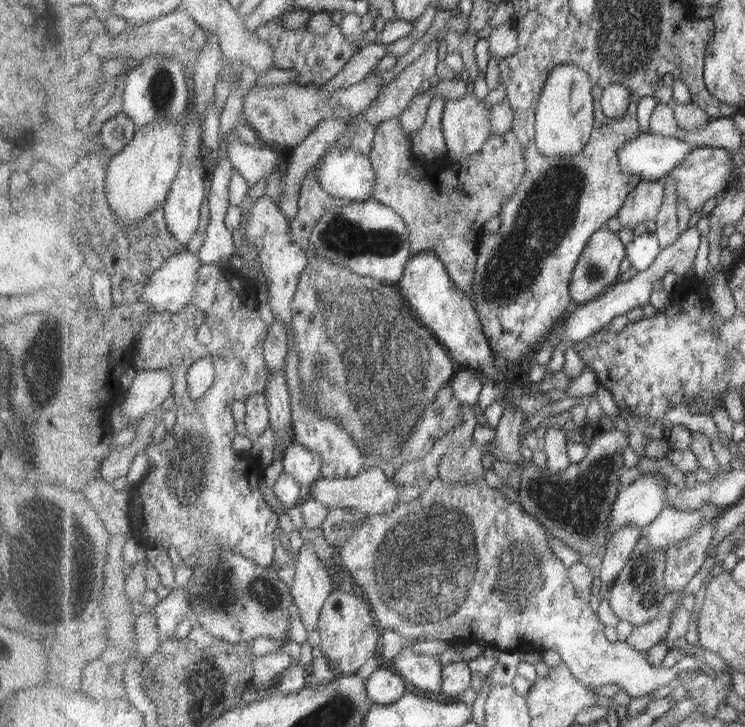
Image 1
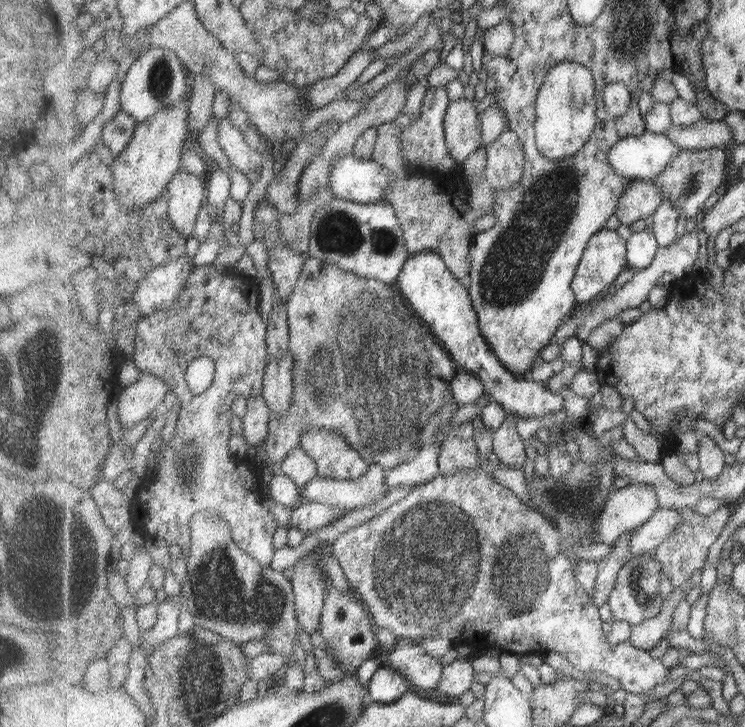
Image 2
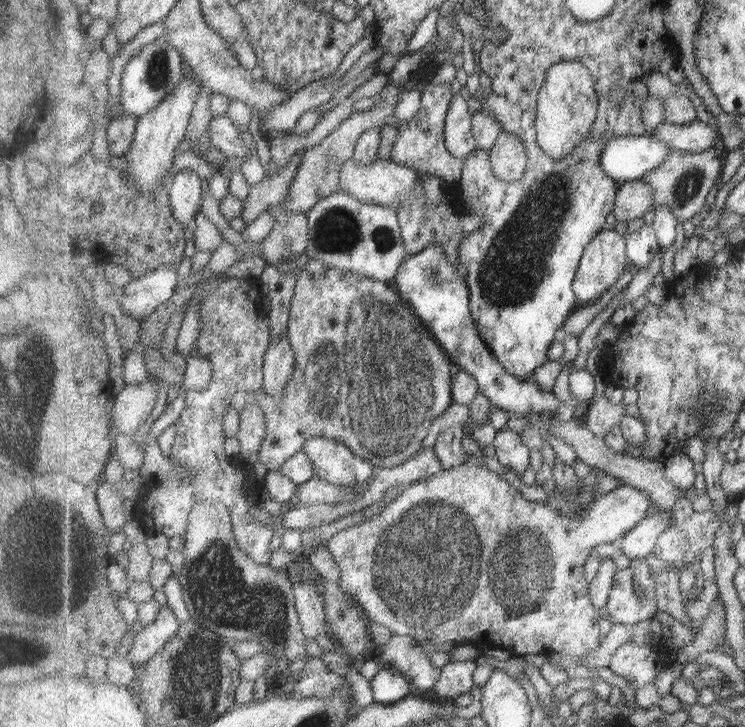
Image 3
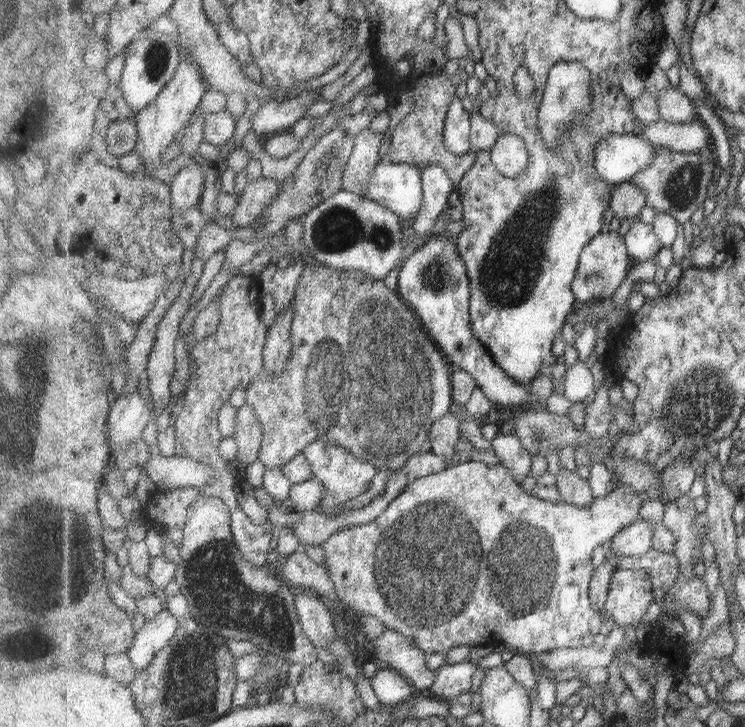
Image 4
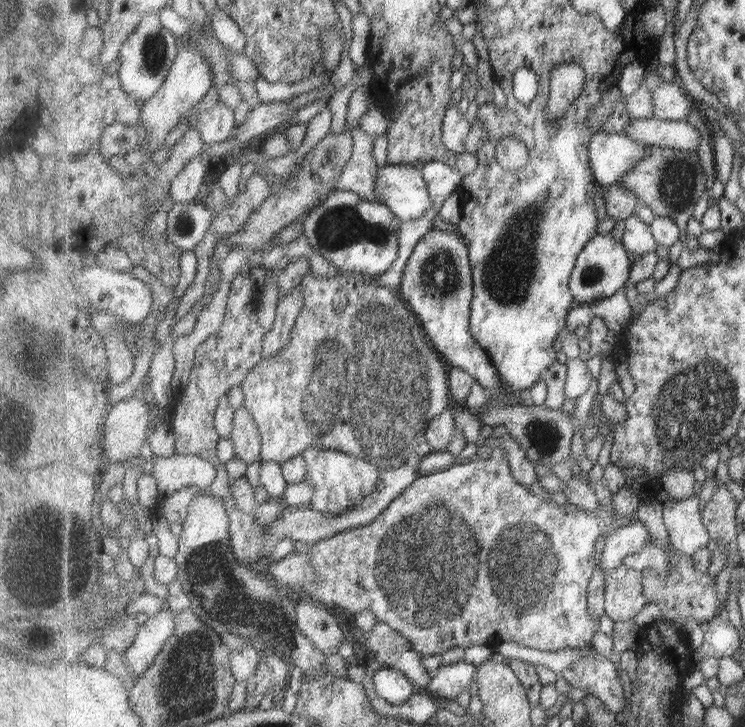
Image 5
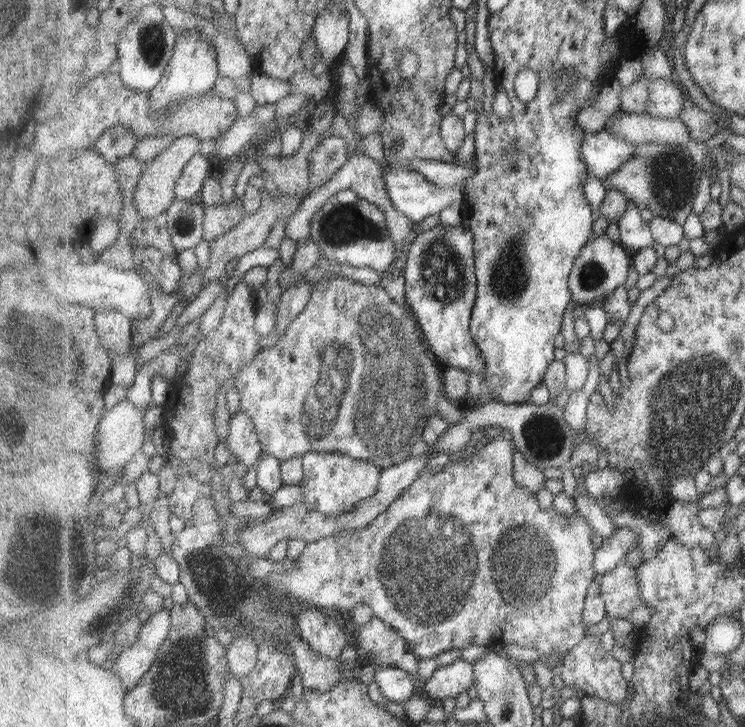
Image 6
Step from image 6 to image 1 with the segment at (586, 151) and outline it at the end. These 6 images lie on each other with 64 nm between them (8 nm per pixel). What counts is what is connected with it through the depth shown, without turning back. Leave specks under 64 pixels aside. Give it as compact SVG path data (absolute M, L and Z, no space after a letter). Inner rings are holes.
M653 134L628 142L619 153L622 171L659 181L688 157L694 146L678 138Z

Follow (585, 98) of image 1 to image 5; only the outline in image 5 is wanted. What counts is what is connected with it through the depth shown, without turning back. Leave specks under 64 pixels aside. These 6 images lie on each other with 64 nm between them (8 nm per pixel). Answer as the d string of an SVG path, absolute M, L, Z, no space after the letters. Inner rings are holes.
M560 64L552 70L546 108L548 122L561 120L566 115L572 104L586 90L586 82L588 82L588 74L580 64Z

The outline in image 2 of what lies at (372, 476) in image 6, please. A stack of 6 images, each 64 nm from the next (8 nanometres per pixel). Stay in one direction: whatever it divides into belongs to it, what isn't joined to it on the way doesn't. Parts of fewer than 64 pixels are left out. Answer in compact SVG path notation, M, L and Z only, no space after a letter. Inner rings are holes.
M307 429L300 446L317 461L320 477L359 480L369 472L371 462L335 429Z

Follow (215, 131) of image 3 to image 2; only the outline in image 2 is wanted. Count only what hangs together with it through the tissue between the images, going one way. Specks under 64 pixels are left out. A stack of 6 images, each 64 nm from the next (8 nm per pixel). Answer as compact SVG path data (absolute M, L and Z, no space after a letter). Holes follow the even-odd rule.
M228 118L220 121L219 140L234 169L246 174L249 174L254 167L261 169L262 150L260 148L253 150L245 142L243 132L233 126Z

